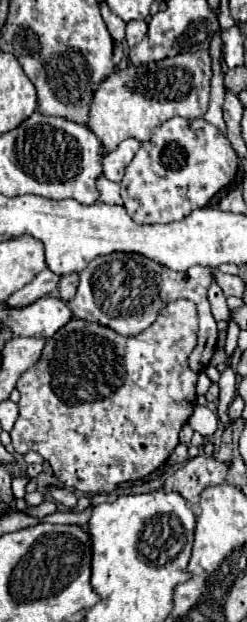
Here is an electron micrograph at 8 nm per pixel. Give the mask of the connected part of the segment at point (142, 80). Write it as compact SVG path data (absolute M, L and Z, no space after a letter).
M199 50L195 54L183 52L173 58L143 66L129 64L125 70L113 72L107 80L99 84L93 96L87 126L95 132L95 136L105 144L109 152L115 150L125 138L147 142L153 128L175 116L203 118L209 106L211 76L213 70L209 50Z

